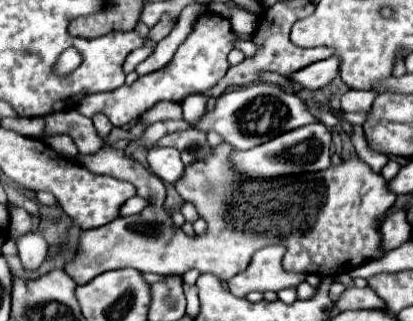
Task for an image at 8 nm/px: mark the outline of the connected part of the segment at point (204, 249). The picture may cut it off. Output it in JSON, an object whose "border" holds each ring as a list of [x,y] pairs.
{"border":[[[77,110],[47,114],[41,138],[45,140],[55,134],[67,134],[73,138],[79,154],[83,154],[77,156],[77,160],[87,170],[137,184],[137,194],[149,200],[147,208],[135,216],[117,218],[99,228],[81,230],[77,254],[63,266],[65,274],[71,276],[75,284],[85,284],[97,274],[117,268],[135,268],[139,272],[161,276],[185,274],[195,268],[201,274],[213,274],[221,282],[229,282],[235,274],[247,268],[257,250],[257,242],[283,244],[287,248],[283,256],[283,268],[287,272],[307,272],[317,276],[351,272],[367,260],[383,256],[379,220],[397,196],[389,190],[383,176],[371,172],[359,156],[351,156],[347,162],[323,172],[255,182],[243,180],[231,172],[231,146],[219,144],[207,160],[187,166],[179,182],[181,198],[193,202],[199,216],[209,224],[205,236],[189,238],[173,226],[171,216],[163,208],[166,198],[164,182],[135,158],[125,156],[123,150],[103,146],[103,138],[99,138],[91,118],[81,116]]]}

